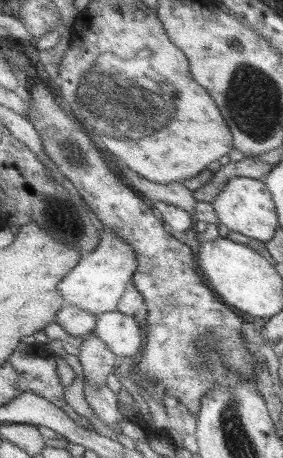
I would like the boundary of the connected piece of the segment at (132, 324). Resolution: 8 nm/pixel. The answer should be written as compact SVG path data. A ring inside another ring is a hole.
M118 310L102 314L93 331L121 358L130 358L144 345L144 333L139 318Z

